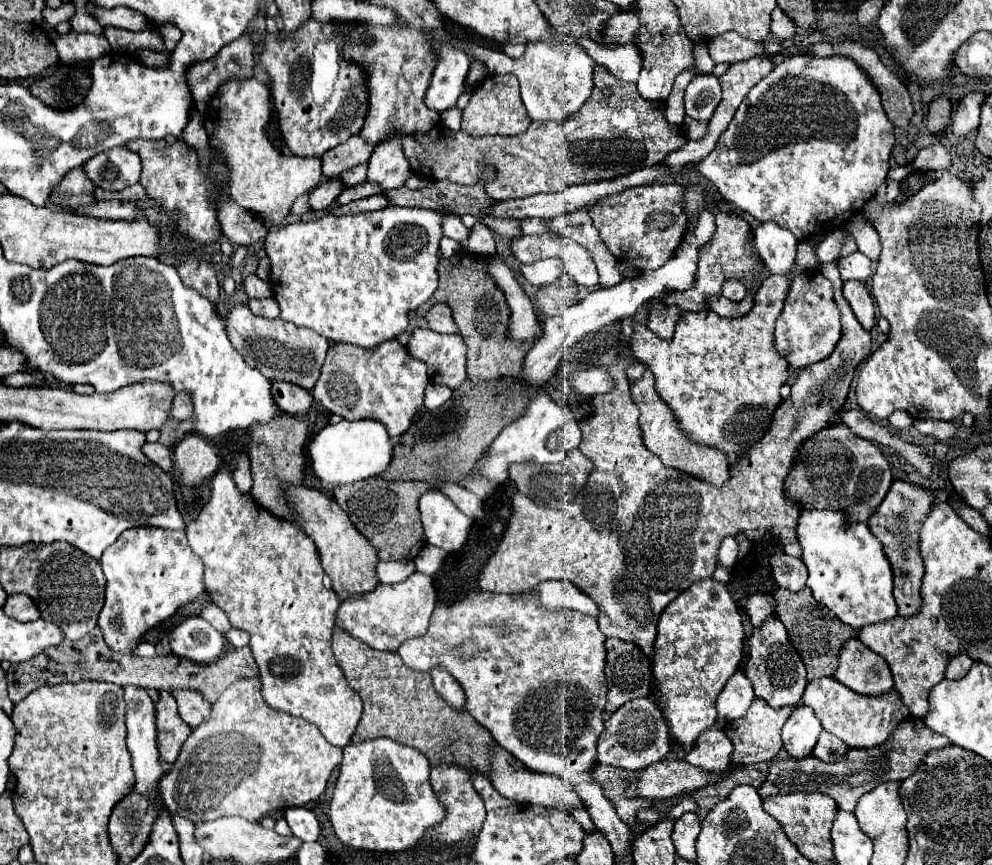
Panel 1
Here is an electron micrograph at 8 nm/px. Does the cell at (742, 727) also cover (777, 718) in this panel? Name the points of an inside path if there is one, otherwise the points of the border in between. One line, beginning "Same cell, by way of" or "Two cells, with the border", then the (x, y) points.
Same cell, by way of (747, 728)

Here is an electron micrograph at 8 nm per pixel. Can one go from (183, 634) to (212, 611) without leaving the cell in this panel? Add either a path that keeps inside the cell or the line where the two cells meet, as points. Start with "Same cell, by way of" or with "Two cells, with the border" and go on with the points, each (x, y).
Two cells, with the border (201, 615), (201, 618), (204, 618), (209, 624), (212, 624), (217, 630), (219, 630), (219, 632), (222, 632), (225, 635)

